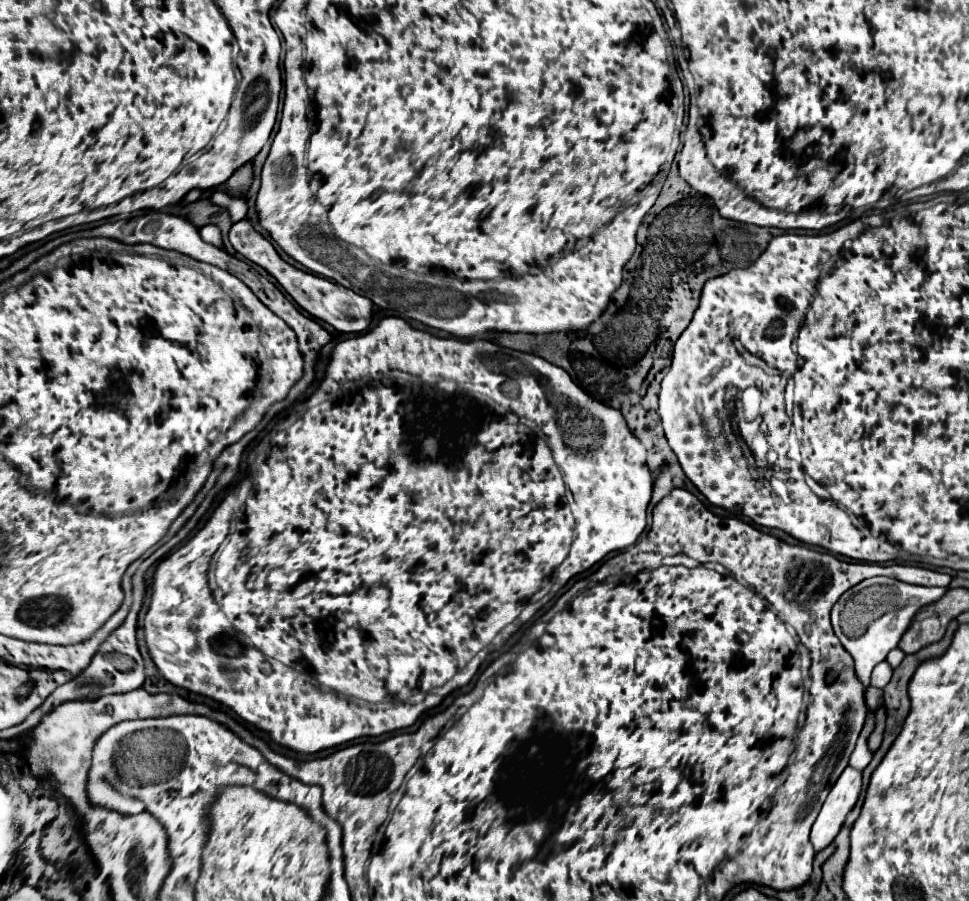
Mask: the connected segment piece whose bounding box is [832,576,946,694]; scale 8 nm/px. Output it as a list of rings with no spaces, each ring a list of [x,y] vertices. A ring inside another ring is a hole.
[[[876,576],[862,580],[858,586],[846,590],[832,608],[832,628],[844,650],[854,658],[854,670],[864,686],[864,694],[870,686],[870,674],[876,664],[886,660],[886,654],[898,646],[908,622],[912,622],[916,610],[942,598],[946,588],[928,588],[900,582],[896,578]]]

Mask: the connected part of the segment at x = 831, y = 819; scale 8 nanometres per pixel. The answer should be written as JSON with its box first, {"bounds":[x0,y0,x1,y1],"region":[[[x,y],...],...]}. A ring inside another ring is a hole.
{"bounds":[810,766,862,852],"region":[[[848,766],[840,774],[836,784],[832,786],[832,790],[812,826],[810,840],[812,840],[814,852],[824,850],[838,836],[846,814],[854,808],[854,804],[858,800],[860,790],[862,790],[862,772]]]}

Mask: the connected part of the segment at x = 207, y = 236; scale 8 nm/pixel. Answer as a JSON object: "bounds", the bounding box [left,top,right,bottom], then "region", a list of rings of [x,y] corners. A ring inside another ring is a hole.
{"bounds":[200,226,222,248],"region":[[[204,226],[200,228],[200,236],[206,240],[206,242],[212,242],[214,246],[220,246],[222,248],[222,240],[220,240],[220,230],[216,226]]]}

